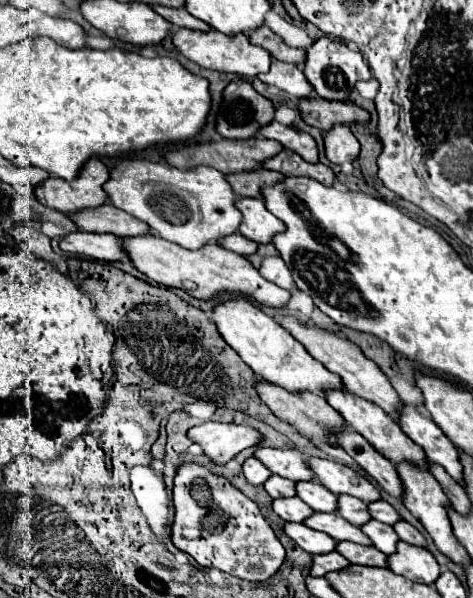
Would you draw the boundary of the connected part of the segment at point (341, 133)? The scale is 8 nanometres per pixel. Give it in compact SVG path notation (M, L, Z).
M333 125L329 131L323 131L323 143L327 159L335 165L353 163L359 155L359 141L347 125Z

